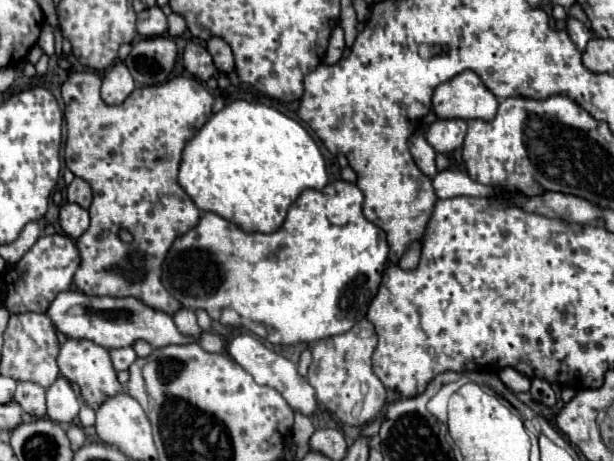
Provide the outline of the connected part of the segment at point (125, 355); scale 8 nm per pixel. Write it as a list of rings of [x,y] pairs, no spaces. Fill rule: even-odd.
[[[118,348],[118,350],[110,350],[110,356],[112,356],[112,364],[114,368],[120,372],[120,370],[128,370],[132,366],[132,362],[138,358],[134,348]]]

